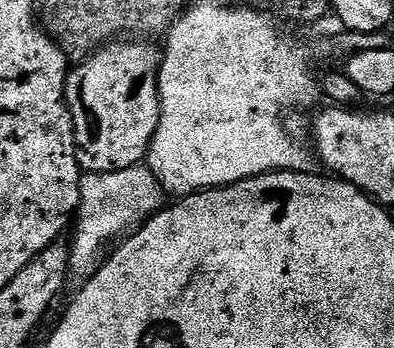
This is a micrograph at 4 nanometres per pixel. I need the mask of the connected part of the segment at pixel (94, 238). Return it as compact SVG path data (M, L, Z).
M147 166L85 174L80 180L80 205L74 216L72 243L68 252L71 274L77 275L80 281L91 279L109 250L108 243L115 244L133 229L147 223L165 203L166 192Z

